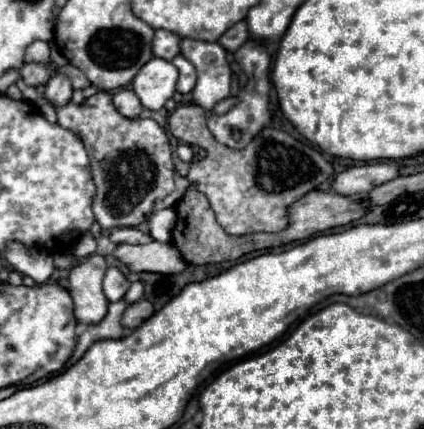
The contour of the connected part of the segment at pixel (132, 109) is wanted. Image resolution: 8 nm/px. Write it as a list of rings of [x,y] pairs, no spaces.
[[[119,89],[115,95],[113,95],[113,103],[117,107],[117,111],[129,119],[135,119],[139,117],[143,105],[141,101],[137,99],[137,95],[131,91],[131,89]]]

